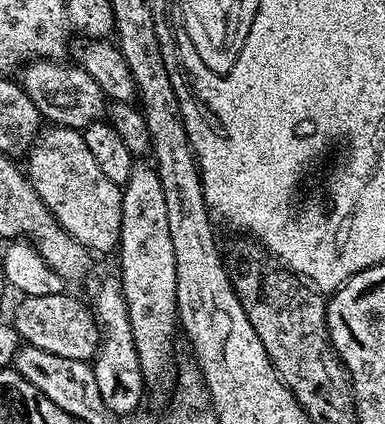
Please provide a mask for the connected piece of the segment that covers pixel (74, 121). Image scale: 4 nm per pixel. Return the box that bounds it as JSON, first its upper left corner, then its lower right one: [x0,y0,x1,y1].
[18,58,106,130]

